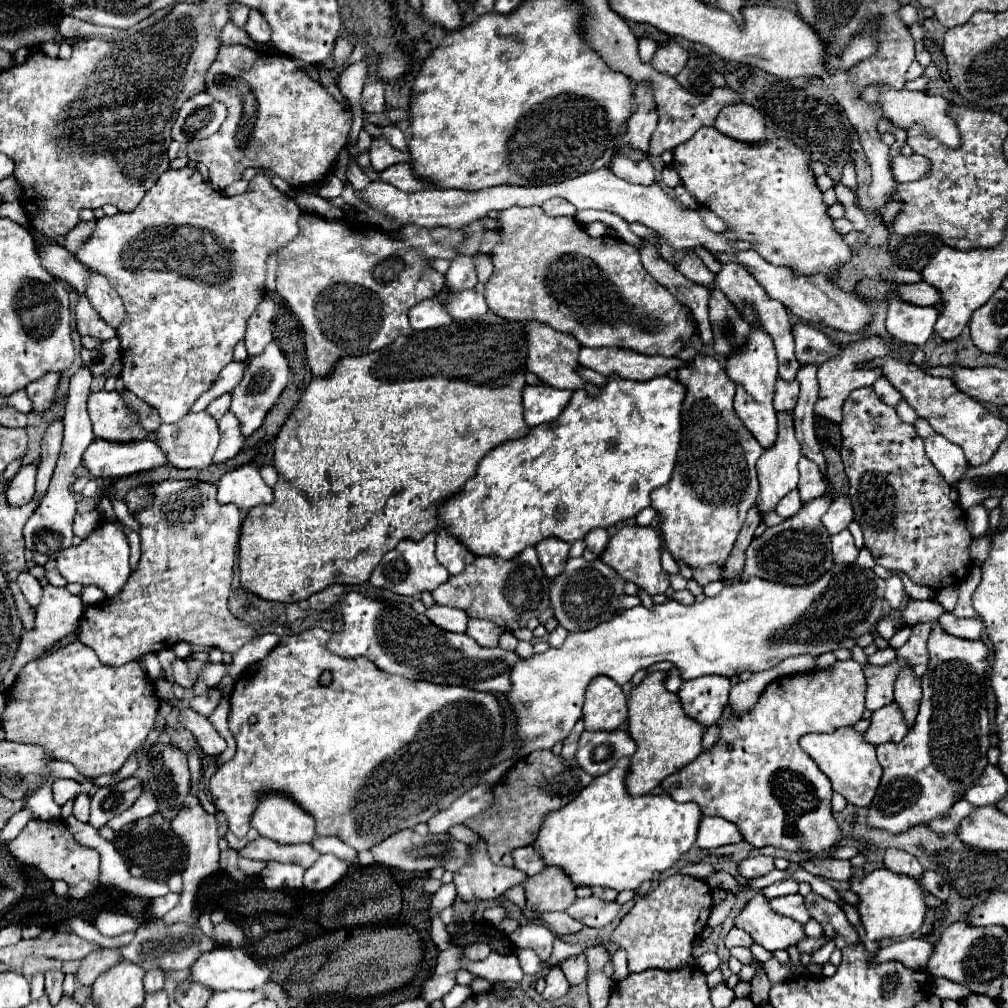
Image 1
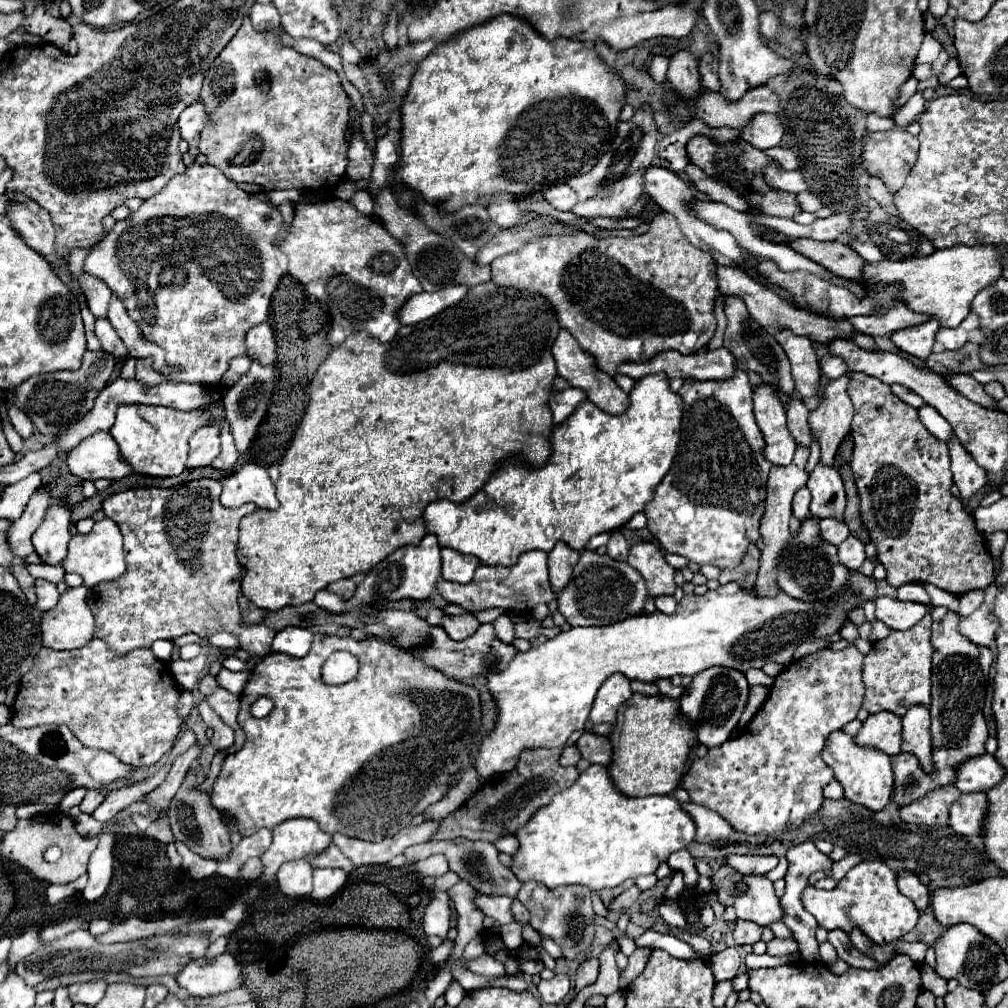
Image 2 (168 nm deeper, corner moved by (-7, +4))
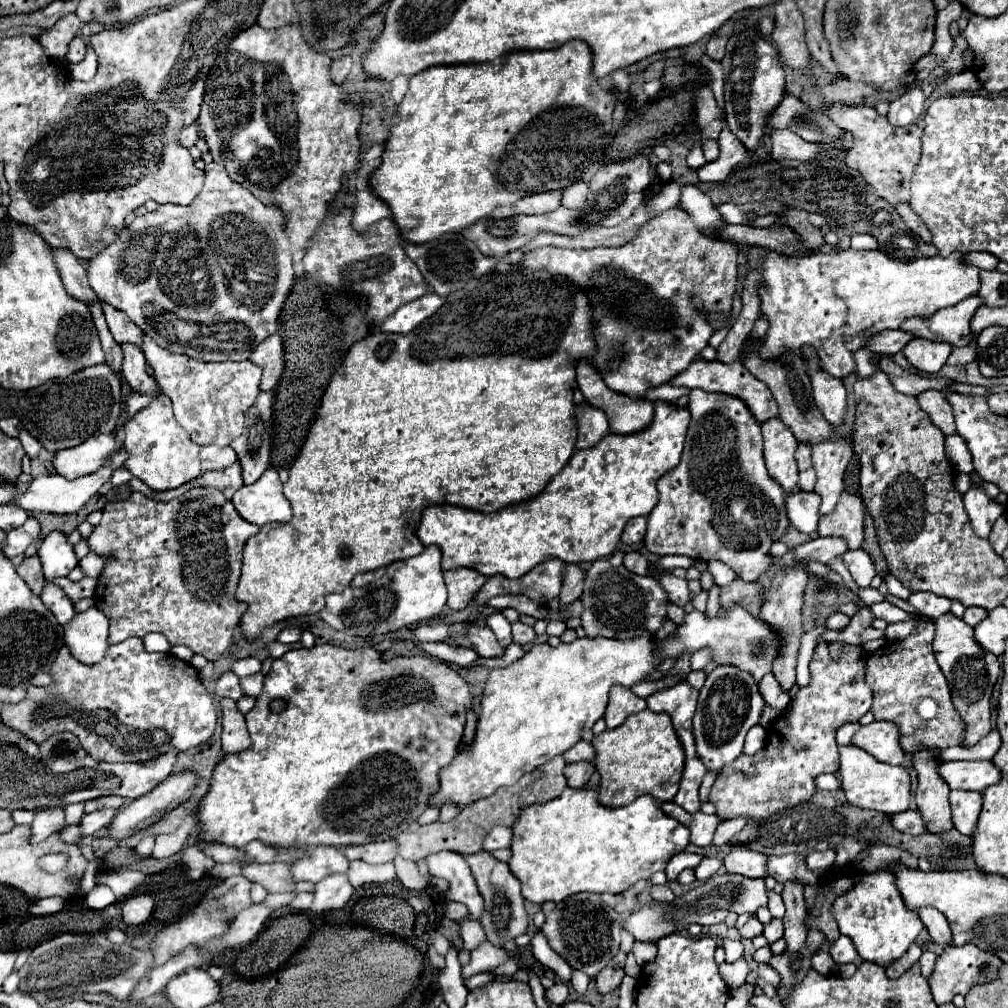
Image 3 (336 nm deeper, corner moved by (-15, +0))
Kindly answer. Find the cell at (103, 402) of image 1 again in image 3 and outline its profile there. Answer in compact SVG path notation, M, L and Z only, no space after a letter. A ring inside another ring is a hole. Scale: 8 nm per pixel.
M167 395L155 397L151 405L135 413L125 425L125 447L129 451L129 459L125 467L139 477L153 491L175 489L195 477L201 475L201 459L199 445L189 439L189 435L179 427L173 415L173 407Z

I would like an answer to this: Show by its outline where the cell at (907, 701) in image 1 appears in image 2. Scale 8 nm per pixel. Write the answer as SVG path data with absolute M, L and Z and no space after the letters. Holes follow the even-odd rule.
M911 705L903 715L903 745L901 751L915 753L923 765L931 765L931 739L929 739L929 709Z

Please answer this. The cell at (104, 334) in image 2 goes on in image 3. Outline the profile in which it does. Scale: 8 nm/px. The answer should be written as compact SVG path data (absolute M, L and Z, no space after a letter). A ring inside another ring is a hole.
M123 345L121 349L125 353L123 377L127 379L131 389L137 393L143 393L143 395L159 395L161 393L159 385L155 383L153 377L147 375L147 361L145 361L143 353L131 345Z

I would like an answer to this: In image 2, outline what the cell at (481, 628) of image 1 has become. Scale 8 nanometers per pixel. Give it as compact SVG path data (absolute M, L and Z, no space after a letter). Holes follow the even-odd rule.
M499 615L495 621L493 621L493 629L495 629L495 635L503 641L503 643L511 643L515 637L513 637L513 621L509 615Z

